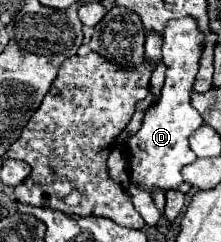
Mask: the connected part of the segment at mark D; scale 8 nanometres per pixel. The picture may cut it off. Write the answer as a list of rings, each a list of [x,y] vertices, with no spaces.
[[[189,16],[169,20],[163,30],[163,38],[165,38],[163,62],[167,66],[167,78],[161,92],[161,100],[153,108],[149,108],[141,130],[127,142],[129,176],[133,184],[139,184],[129,188],[129,196],[133,198],[133,204],[137,212],[143,216],[147,226],[155,226],[161,218],[161,212],[151,200],[151,190],[153,188],[167,190],[183,182],[181,168],[197,158],[189,148],[189,136],[203,124],[203,118],[191,106],[193,78],[197,74],[197,66],[201,60],[201,46],[205,46],[205,38],[201,38],[197,20]]]

